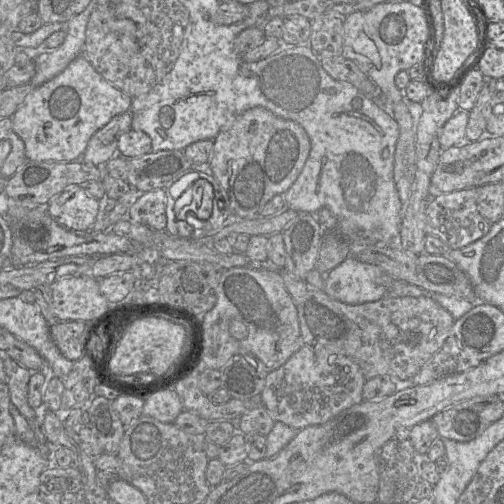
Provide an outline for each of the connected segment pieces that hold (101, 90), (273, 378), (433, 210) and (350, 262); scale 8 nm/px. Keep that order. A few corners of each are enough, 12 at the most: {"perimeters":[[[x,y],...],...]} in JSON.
{"perimeters":[[[81,54],[11,117],[28,161],[73,162],[132,98]],[[304,345],[266,375],[260,403],[297,431],[363,401],[352,359]],[[477,188],[442,193],[426,207],[426,234],[450,249],[492,224]],[[348,257],[328,272],[323,291],[347,304],[375,302],[377,265]]]}

